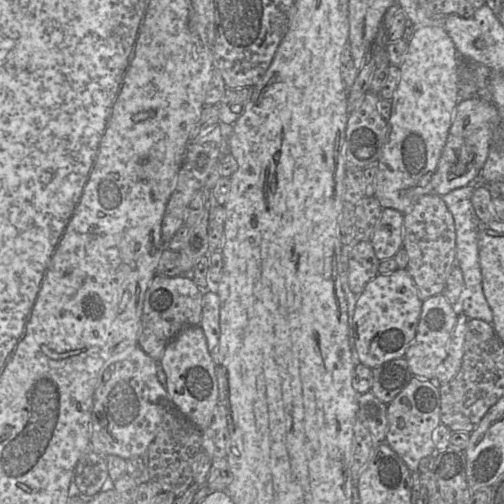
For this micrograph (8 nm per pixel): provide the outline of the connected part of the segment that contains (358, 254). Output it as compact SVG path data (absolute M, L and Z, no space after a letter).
M370 241L355 242L349 255L348 281L354 294L359 295L366 284L379 274L380 260Z

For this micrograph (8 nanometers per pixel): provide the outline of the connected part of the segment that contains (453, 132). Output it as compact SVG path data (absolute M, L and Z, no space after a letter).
M479 96L461 98L456 106L447 141L433 176L433 191L436 194L444 196L477 180L494 138L498 136L498 127L502 121L497 107L491 100Z

